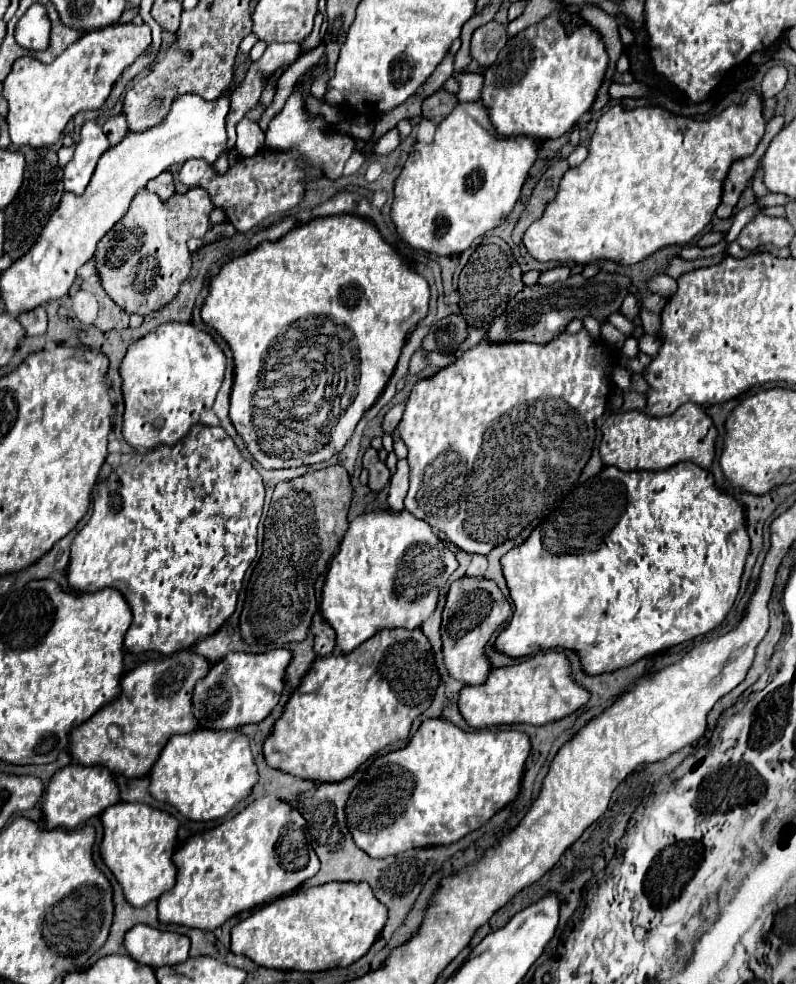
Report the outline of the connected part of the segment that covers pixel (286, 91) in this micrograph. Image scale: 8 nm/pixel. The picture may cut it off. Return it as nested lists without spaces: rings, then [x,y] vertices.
[[[322,43],[316,49],[300,55],[297,61],[284,71],[278,81],[277,91],[271,107],[261,115],[258,122],[264,132],[267,130],[271,119],[283,108],[287,97],[291,94],[300,76],[304,75],[305,72],[312,68],[324,54],[325,44]]]

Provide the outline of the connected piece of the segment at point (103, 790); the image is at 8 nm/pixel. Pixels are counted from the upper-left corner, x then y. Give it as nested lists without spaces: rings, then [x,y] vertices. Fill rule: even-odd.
[[[67,765],[59,769],[51,781],[47,783],[45,797],[43,797],[43,815],[49,829],[63,827],[63,829],[77,829],[87,819],[101,815],[107,807],[117,805],[119,799],[119,787],[111,775],[109,769],[101,765]]]

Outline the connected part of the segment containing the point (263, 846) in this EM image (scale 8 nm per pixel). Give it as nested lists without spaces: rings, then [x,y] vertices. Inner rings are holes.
[[[263,797],[249,803],[243,811],[239,811],[225,823],[191,837],[173,855],[173,863],[177,865],[177,881],[175,887],[161,895],[157,901],[159,921],[213,931],[245,909],[253,909],[269,899],[277,899],[295,891],[319,871],[319,861],[313,851],[311,839],[307,837],[305,825],[307,823],[303,815],[293,805],[281,801],[279,797]]]

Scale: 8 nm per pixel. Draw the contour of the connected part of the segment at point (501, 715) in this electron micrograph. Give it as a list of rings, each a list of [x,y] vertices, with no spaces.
[[[561,651],[539,653],[511,667],[491,669],[483,685],[465,685],[459,695],[459,711],[463,719],[475,729],[513,723],[547,725],[575,713],[587,703],[589,691],[573,681],[571,661]]]

